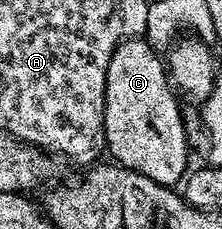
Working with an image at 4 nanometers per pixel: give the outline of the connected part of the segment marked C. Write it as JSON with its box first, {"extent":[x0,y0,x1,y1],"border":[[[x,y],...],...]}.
{"extent":[105,36,191,186],"border":[[[140,36],[131,37],[121,42],[107,63],[107,83],[105,84],[105,143],[107,153],[116,164],[147,175],[160,185],[176,186],[186,176],[189,165],[191,146],[185,134],[185,118],[182,106],[177,106],[178,94],[171,84],[166,62],[158,50]]]}

